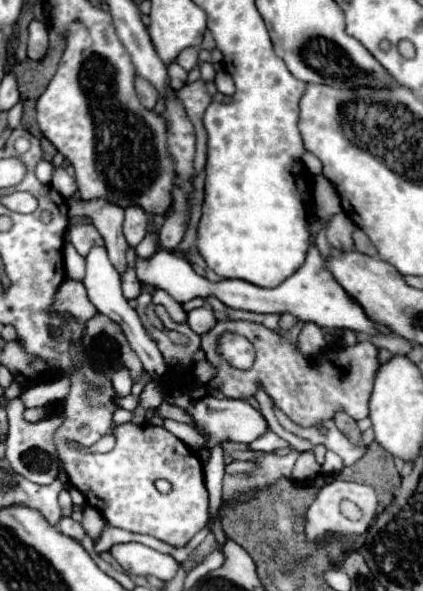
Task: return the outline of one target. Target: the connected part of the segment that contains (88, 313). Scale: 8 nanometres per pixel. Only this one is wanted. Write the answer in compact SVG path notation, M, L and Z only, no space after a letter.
M69 277L61 283L61 287L57 289L57 293L53 297L53 311L71 313L73 317L79 317L83 321L89 321L97 313L97 309L87 299L87 291L85 291L83 283L73 281Z

